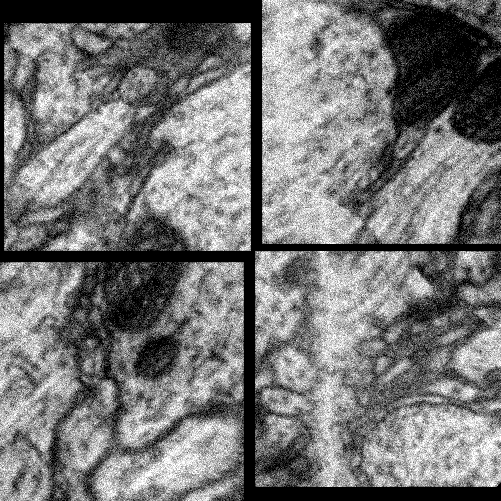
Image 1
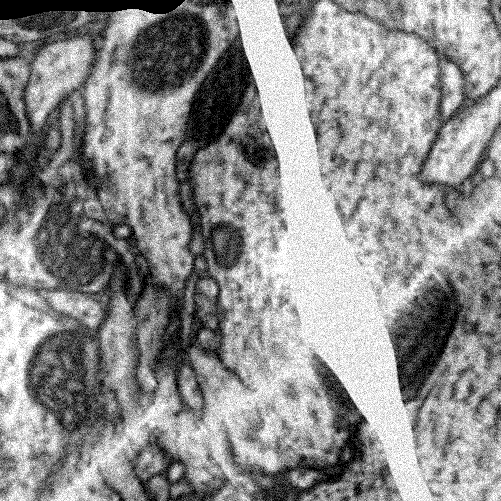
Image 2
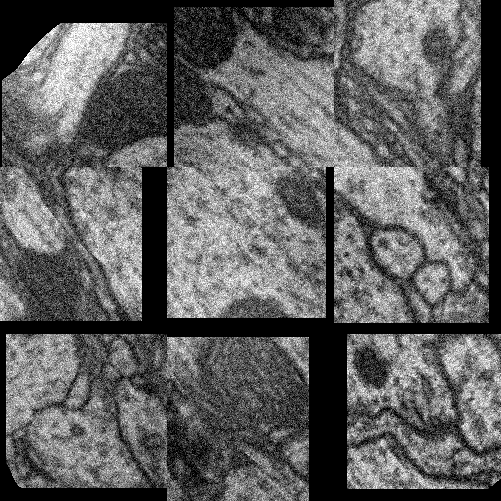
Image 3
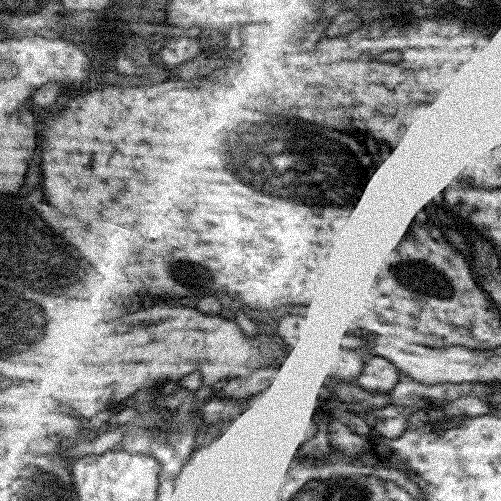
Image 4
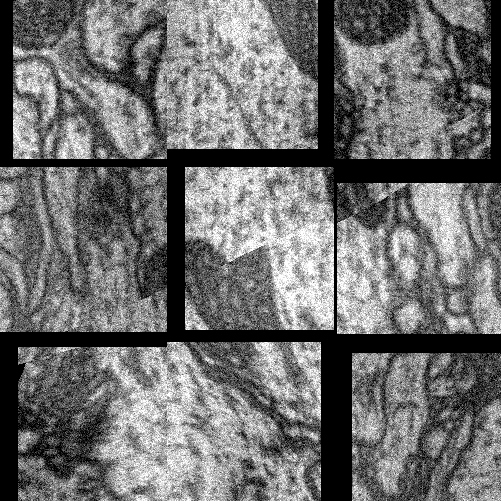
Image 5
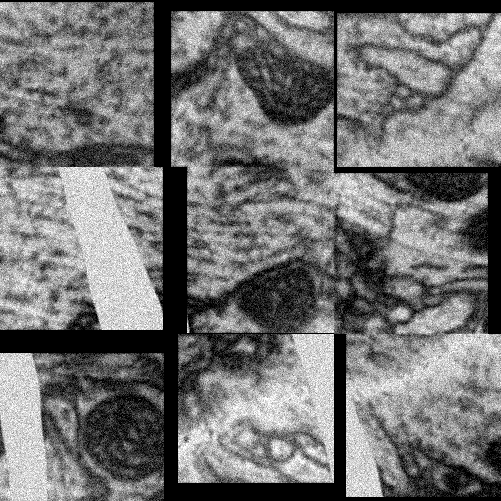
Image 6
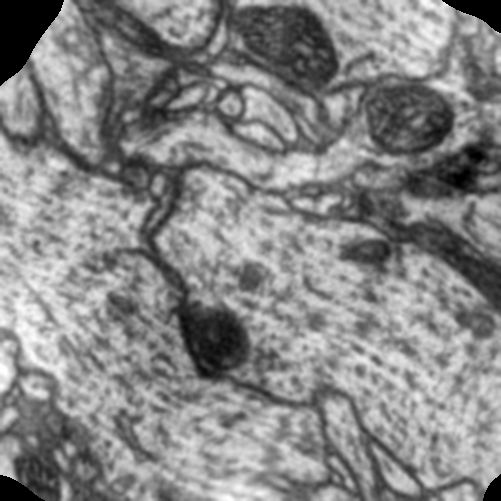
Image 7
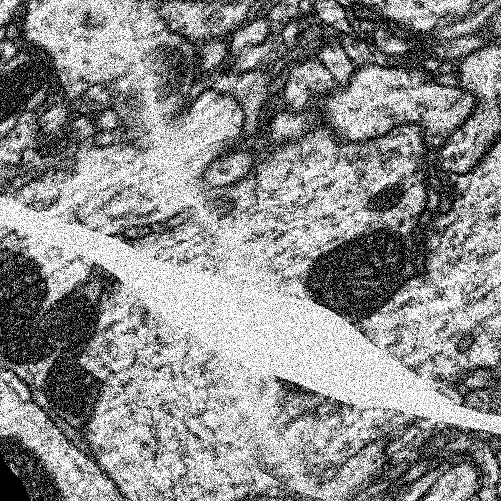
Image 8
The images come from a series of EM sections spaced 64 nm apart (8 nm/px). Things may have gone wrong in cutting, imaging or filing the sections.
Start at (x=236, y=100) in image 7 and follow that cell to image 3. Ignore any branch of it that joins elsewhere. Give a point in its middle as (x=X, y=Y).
(x=434, y=282)

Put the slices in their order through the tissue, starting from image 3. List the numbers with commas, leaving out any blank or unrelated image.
3, 1, 4, 8, 5, 2, 6, 7

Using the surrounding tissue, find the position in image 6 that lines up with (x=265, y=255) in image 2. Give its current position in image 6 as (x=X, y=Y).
(x=497, y=413)

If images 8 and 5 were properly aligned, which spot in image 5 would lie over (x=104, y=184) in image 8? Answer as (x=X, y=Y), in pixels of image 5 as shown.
(x=411, y=121)

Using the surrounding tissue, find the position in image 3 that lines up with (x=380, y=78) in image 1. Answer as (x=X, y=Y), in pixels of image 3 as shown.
(x=157, y=144)

